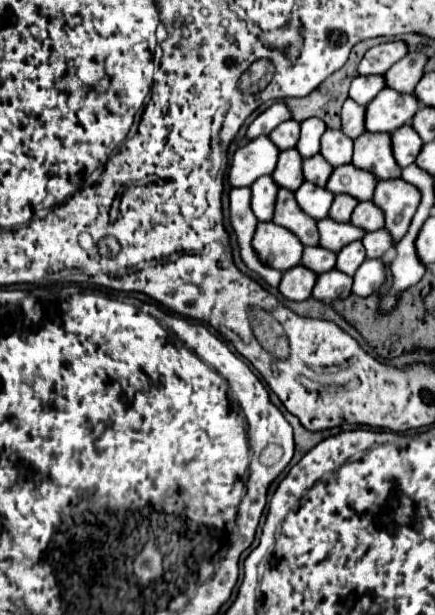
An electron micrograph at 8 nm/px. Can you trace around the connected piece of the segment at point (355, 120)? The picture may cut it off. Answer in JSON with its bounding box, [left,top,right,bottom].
[341,100,365,140]

